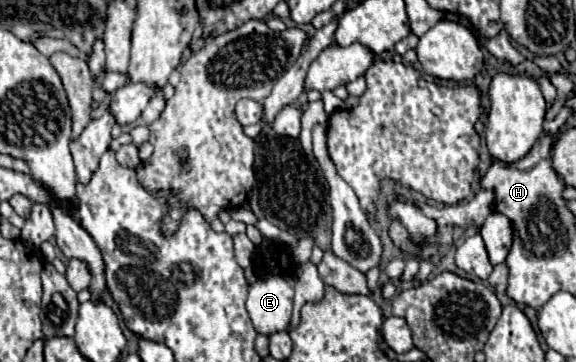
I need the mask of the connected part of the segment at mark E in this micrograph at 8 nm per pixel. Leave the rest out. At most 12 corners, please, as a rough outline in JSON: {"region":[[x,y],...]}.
{"region":[[284,276],[258,278],[246,298],[256,332],[286,330],[294,288]]}

